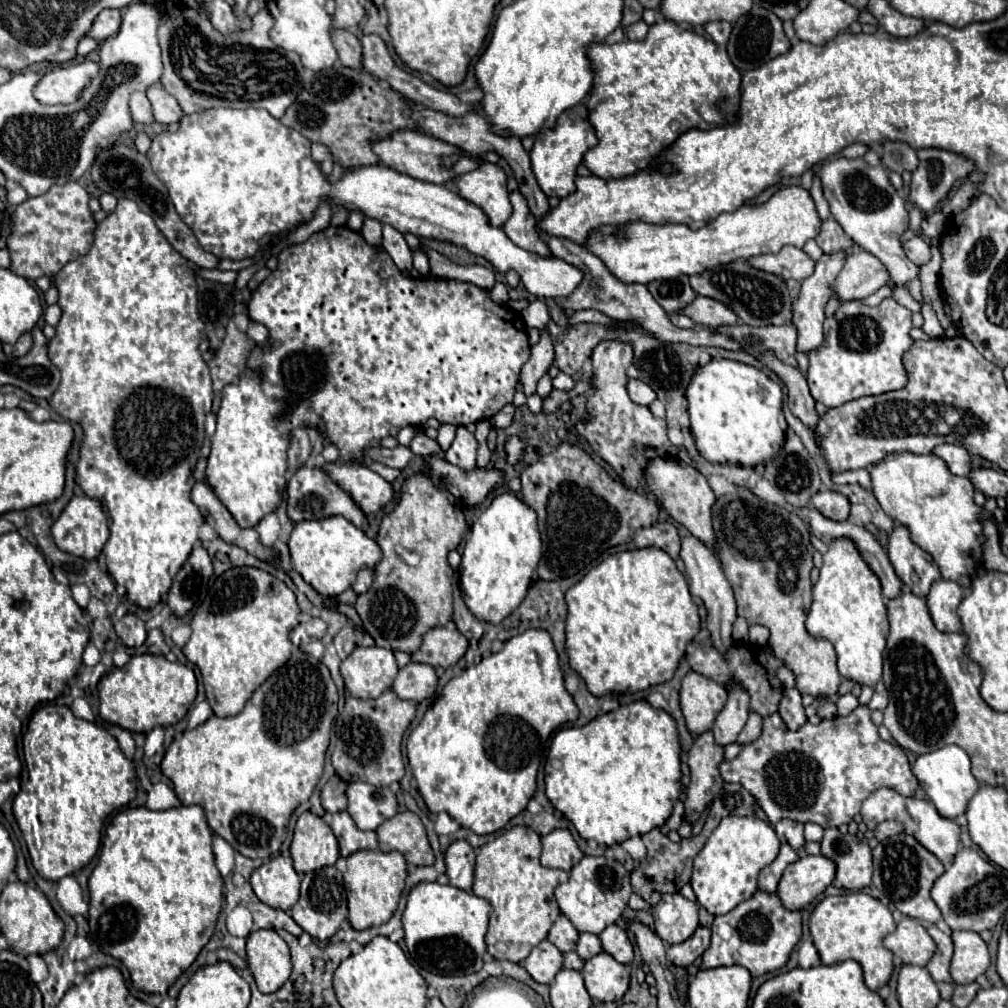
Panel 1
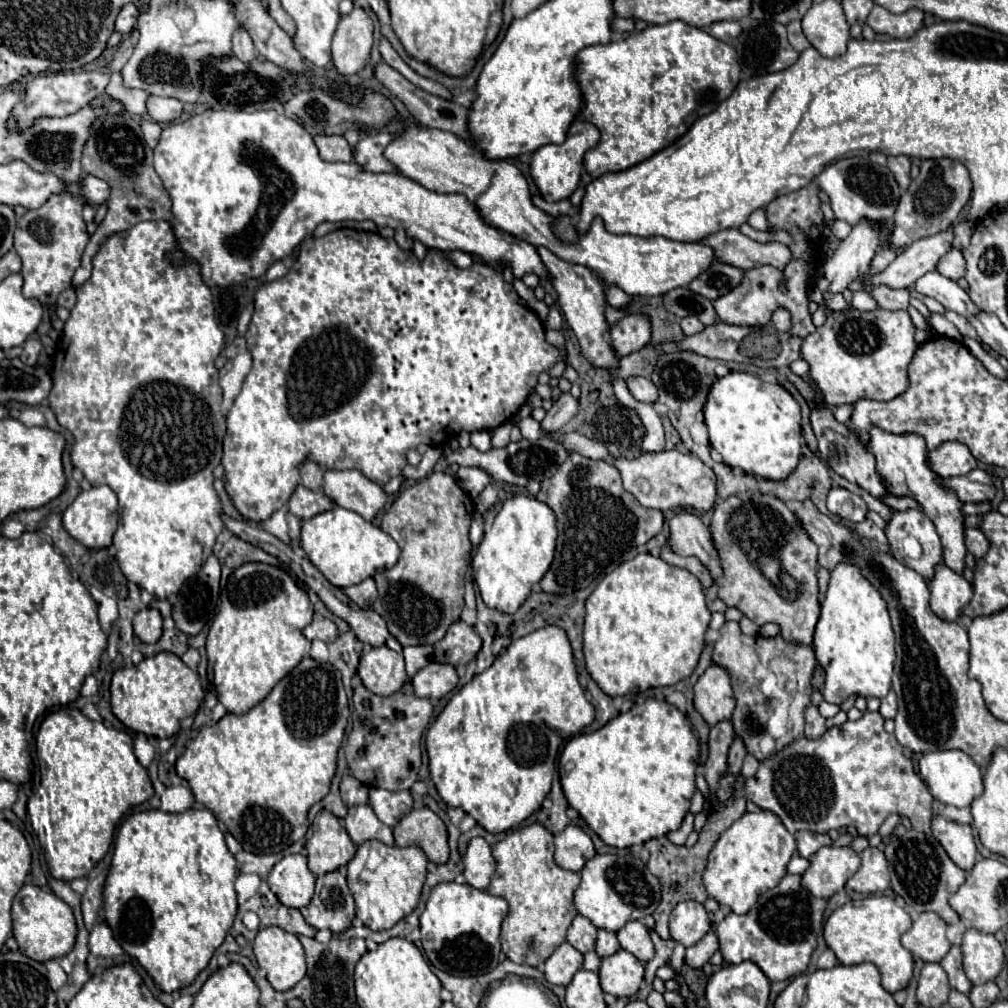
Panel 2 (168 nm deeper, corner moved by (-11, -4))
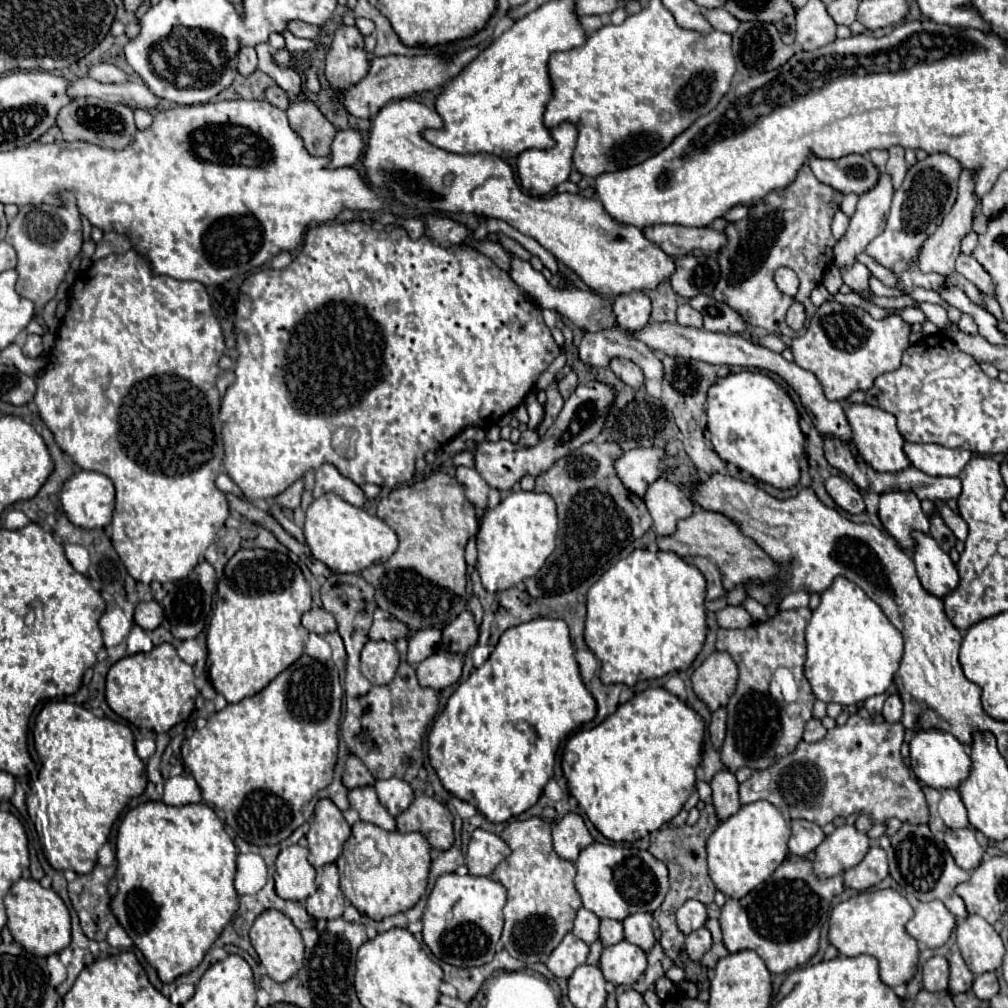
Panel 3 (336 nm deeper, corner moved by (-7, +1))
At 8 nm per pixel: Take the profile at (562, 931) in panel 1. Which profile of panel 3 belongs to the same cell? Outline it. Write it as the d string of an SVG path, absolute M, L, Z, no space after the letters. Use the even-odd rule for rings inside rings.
M579 908L577 916L575 916L575 926L573 926L573 934L577 938L581 938L585 944L593 944L599 938L599 918L587 910L587 908Z

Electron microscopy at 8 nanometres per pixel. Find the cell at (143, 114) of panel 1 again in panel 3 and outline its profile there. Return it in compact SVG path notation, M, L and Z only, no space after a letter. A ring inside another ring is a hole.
M97 64L89 70L89 76L103 84L123 84L131 80L131 76L127 76L123 70L119 70L113 64Z

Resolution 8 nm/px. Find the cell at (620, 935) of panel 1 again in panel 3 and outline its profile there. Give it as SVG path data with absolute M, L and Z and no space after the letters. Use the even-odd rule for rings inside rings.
M631 914L631 916L627 916L623 920L625 940L639 946L643 952L649 952L655 944L651 922L653 922L651 914Z

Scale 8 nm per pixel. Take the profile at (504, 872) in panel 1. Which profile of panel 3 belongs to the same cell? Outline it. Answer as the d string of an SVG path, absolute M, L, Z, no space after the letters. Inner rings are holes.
M541 818L511 820L501 832L501 840L511 848L511 854L491 874L507 888L501 944L513 958L527 964L545 962L563 936L571 932L575 912L581 908L581 898L573 886L575 866L553 852L551 828Z

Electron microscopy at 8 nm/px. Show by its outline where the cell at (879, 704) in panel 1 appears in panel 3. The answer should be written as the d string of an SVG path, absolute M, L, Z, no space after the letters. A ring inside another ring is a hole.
M891 692L883 704L883 718L887 722L899 722L901 720L901 714L903 714L903 704L901 704L901 698L897 692Z

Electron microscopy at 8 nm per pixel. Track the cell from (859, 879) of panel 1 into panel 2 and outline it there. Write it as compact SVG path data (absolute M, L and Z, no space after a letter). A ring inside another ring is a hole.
M867 847L865 851L861 851L861 867L847 881L847 889L869 895L869 893L881 893L887 887L889 887L887 859L877 847Z

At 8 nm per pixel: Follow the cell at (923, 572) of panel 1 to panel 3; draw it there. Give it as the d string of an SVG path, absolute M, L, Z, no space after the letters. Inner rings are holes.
M887 492L879 496L879 520L889 536L897 540L901 550L913 550L911 532L929 532L929 518L921 510L921 502L911 492Z

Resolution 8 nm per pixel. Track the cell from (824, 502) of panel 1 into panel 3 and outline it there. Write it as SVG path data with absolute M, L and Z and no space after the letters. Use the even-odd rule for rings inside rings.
M831 476L825 482L827 494L835 500L837 506L841 506L845 512L849 514L861 514L865 512L865 502L863 502L863 494L853 488L847 480L843 480L841 476Z

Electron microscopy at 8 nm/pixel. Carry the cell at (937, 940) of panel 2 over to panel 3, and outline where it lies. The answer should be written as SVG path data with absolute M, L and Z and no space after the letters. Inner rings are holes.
M931 900L915 908L915 916L907 922L907 932L927 948L941 948L949 940L953 926L955 918L943 902Z

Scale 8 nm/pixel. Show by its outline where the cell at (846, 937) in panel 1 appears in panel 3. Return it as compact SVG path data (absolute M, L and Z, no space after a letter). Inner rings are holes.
M875 890L857 894L831 910L829 942L843 956L871 954L879 962L879 976L887 986L899 986L917 972L917 942L905 932L905 924L913 918L913 908L897 890Z

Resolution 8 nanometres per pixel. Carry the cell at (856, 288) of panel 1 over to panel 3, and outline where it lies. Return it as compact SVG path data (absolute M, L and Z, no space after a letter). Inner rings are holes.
M963 170L961 172L961 178L959 178L959 196L957 196L957 202L955 206L951 208L951 212L943 218L943 222L937 226L937 230L923 242L919 254L915 256L917 260L917 266L921 272L937 272L941 276L945 276L945 280L953 286L959 286L973 302L979 302L983 304L983 300L979 298L979 290L975 286L971 286L971 282L967 282L961 274L955 274L955 258L957 254L961 252L959 250L959 242L961 238L971 232L971 220L973 220L973 210L975 210L975 196L973 196L973 178L971 178L971 172L969 170Z

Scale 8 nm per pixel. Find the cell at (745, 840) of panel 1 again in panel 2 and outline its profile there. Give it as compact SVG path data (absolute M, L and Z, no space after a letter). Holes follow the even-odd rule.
M745 813L721 833L709 853L709 863L703 875L707 893L719 905L727 905L735 913L747 913L761 893L769 891L779 883L779 879L783 879L795 849L795 837L783 827L783 821L775 813Z

